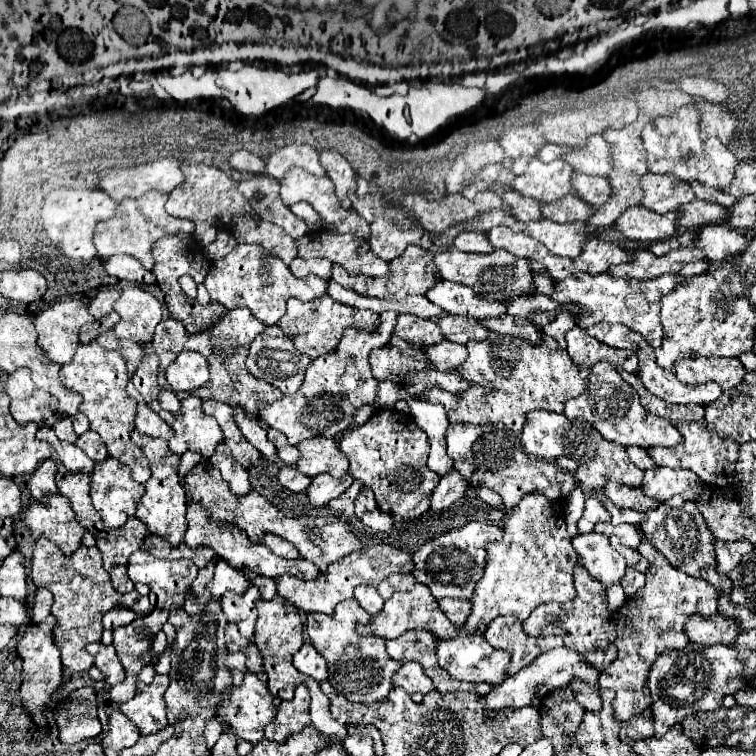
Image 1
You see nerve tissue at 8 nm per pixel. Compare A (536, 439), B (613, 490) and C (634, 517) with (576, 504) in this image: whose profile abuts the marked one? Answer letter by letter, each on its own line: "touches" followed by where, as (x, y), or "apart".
A: touches (582, 489)
B: apart
C: apart

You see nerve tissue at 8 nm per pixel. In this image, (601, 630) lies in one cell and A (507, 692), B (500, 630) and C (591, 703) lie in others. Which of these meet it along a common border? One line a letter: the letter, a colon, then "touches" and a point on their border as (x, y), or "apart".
A: touches (582, 657)
B: touches (531, 635)
C: apart

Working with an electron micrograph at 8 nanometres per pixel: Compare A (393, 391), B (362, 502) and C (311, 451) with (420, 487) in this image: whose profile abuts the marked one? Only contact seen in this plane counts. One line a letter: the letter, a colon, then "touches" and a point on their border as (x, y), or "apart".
A: touches (384, 407)
B: touches (374, 494)
C: touches (344, 455)

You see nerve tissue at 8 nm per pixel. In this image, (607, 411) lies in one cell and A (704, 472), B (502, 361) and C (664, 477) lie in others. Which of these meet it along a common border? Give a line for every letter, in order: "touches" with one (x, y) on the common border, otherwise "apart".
A: touches (670, 446)
B: touches (580, 394)
C: apart

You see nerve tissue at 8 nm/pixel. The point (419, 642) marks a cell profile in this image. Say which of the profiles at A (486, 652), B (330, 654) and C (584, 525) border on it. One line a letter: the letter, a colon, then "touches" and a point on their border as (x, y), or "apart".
A: touches (436, 655)
B: touches (389, 655)
C: apart

